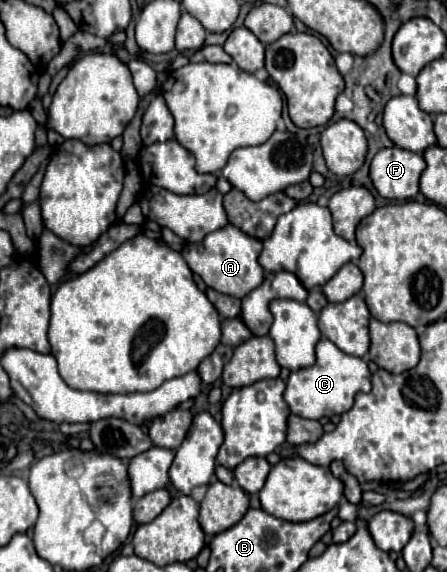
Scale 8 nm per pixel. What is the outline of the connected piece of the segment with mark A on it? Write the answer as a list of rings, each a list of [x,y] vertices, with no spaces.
[[[226,225],[218,231],[208,233],[200,243],[186,243],[182,249],[182,257],[188,267],[202,277],[202,281],[226,295],[244,297],[250,289],[256,289],[264,281],[264,269],[258,263],[258,253],[262,251],[262,241],[246,235],[234,225]]]

